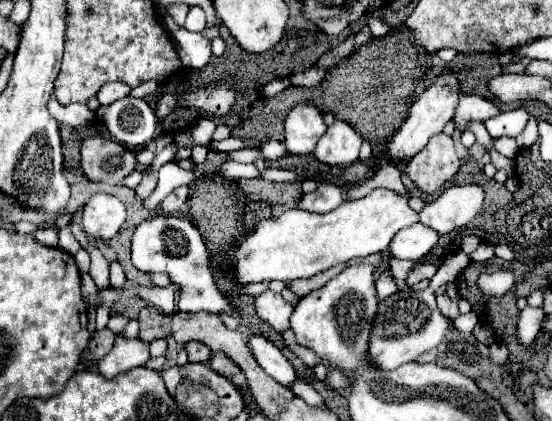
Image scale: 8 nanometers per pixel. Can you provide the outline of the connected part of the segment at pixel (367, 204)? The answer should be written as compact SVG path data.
M374 188L360 200L346 200L330 214L312 214L306 210L288 210L280 218L262 220L232 252L230 266L240 284L262 280L290 282L324 272L352 258L366 258L388 248L394 232L420 222L418 212L408 204L410 196L386 188Z

